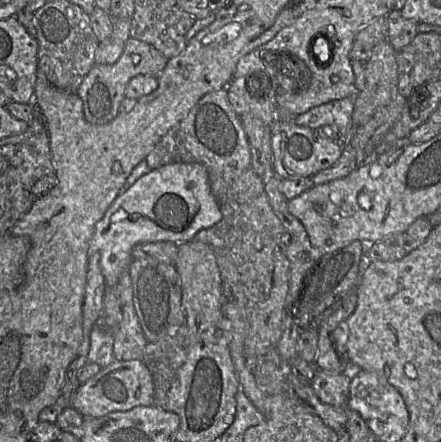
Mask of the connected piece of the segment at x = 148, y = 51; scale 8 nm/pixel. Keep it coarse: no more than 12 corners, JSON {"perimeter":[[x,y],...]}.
{"perimeter":[[130,37],[114,64],[94,64],[77,89],[95,125],[120,113],[129,81],[168,60]]}

